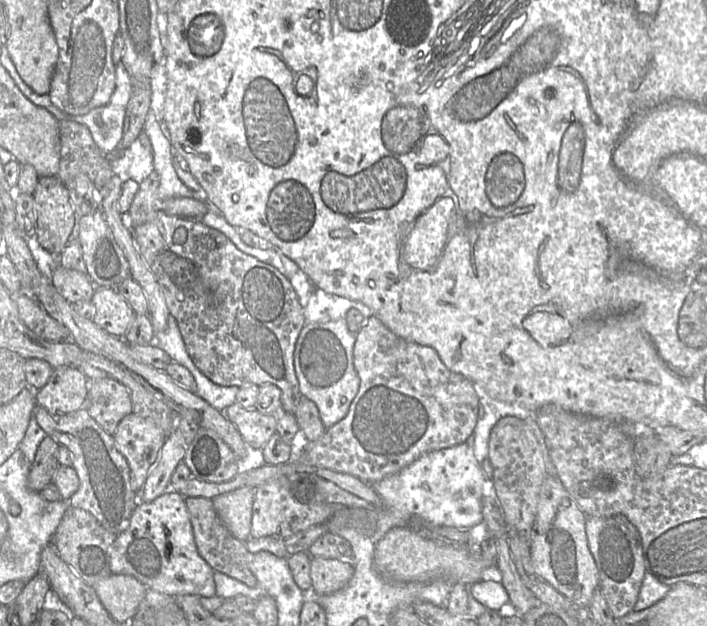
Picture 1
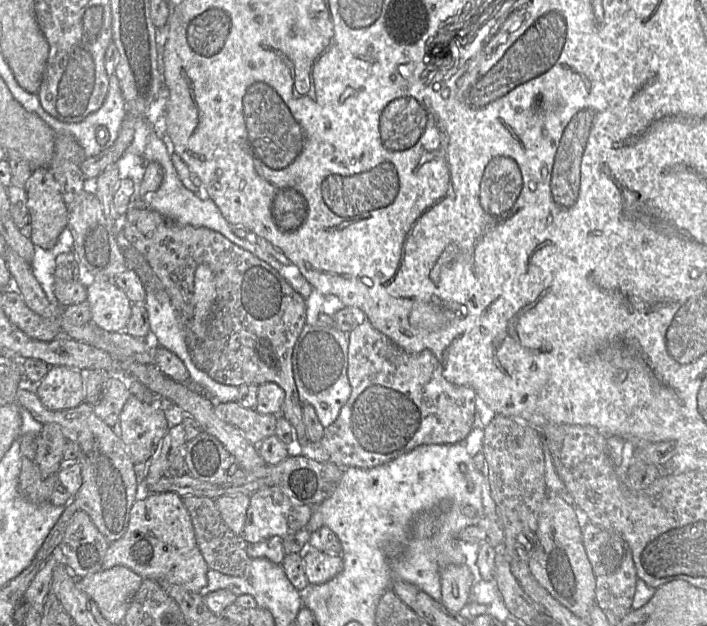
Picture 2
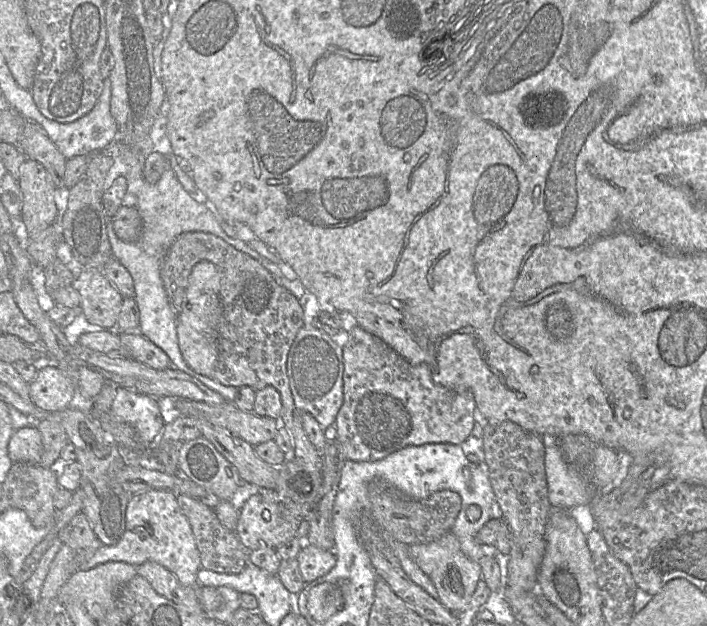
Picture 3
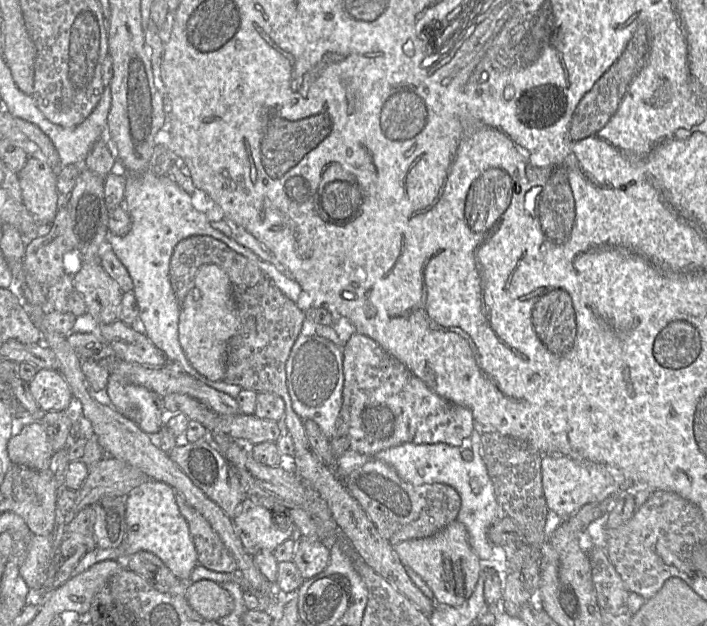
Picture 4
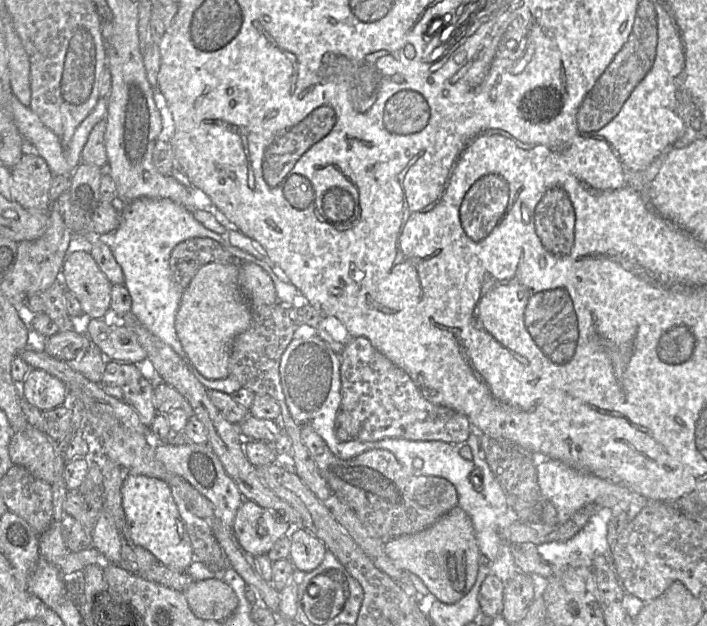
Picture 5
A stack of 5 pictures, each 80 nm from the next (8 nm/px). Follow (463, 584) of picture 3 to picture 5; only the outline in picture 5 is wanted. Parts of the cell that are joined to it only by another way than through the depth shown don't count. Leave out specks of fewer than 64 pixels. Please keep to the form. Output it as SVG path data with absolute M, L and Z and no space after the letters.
M457 505L430 527L402 535L384 543L384 550L394 564L418 576L435 598L453 604L474 586L480 565L480 551L470 516Z

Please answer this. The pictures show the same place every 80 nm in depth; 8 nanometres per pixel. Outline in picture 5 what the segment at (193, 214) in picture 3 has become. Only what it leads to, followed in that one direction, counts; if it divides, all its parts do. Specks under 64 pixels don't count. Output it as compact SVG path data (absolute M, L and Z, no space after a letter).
M140 197L129 201L121 208L120 225L110 233L108 245L115 260L122 268L124 286L132 300L131 313L148 331L169 345L181 357L189 370L207 390L216 390L231 395L242 388L239 381L233 376L220 380L209 380L202 376L190 362L175 329L175 319L184 290L172 278L169 259L177 244L195 237L211 238L236 258L261 267L272 279L279 302L291 305L294 297L298 294L298 289L291 282L281 281L268 263L232 246L222 235L207 229L181 204L167 198Z

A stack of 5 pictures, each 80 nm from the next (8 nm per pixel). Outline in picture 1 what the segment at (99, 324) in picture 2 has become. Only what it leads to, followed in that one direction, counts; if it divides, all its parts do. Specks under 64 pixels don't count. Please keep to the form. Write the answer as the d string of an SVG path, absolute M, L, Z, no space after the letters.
M96 287L91 302L95 312L91 320L112 336L123 338L135 313L128 302L113 288Z

